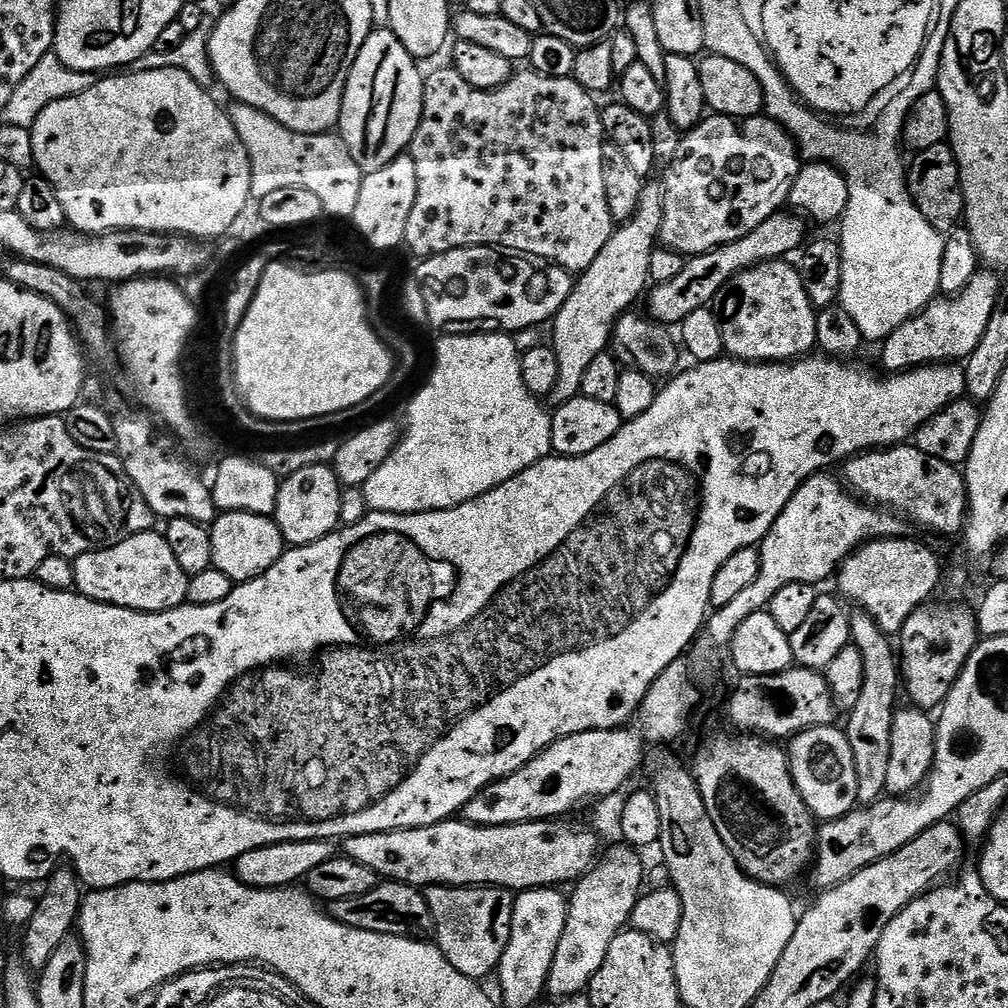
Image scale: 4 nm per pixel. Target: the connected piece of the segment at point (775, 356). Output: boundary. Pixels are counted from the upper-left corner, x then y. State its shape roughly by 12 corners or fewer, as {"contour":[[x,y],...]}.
{"contour":[[768,260],[718,290],[725,353],[801,359],[816,314],[799,267]]}

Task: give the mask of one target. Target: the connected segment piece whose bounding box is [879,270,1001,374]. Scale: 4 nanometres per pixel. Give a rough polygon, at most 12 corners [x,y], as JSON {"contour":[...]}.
{"contour":[[995,271],[931,300],[879,345],[883,371],[967,361],[1001,299]]}

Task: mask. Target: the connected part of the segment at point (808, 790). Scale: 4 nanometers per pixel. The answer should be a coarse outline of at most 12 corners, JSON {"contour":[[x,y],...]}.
{"contour":[[836,726],[807,728],[786,751],[817,821],[857,807],[854,752]]}

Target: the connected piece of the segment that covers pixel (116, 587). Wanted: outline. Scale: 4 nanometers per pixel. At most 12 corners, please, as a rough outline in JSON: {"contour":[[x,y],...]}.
{"contour":[[134,534],[77,556],[75,591],[169,612],[188,576],[164,535]]}

